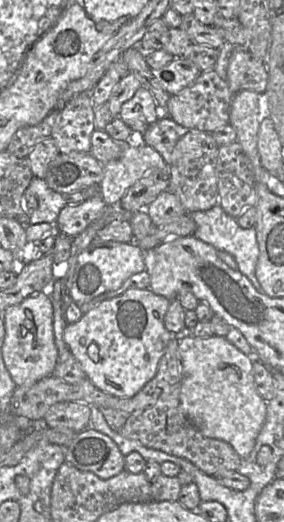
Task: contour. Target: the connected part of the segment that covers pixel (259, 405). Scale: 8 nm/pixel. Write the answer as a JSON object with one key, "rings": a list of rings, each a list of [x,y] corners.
{"rings":[[[185,336],[179,340],[178,350],[183,414],[202,435],[230,444],[242,460],[247,458],[255,446],[267,412],[267,402],[254,384],[253,358],[220,336]]]}

